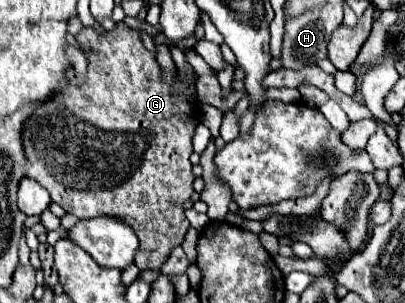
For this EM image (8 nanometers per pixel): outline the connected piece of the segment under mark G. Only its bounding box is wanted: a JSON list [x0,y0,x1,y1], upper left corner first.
[23,22,199,270]

